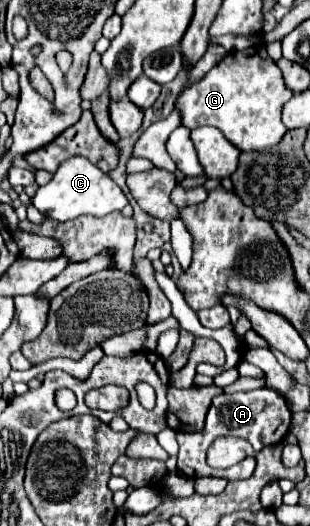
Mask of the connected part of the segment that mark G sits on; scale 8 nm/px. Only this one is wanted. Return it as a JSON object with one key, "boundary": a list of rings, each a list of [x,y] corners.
{"boundary":[[[259,44],[227,54],[201,82],[179,96],[177,106],[183,114],[183,126],[191,130],[199,126],[215,126],[233,146],[251,152],[267,150],[283,138],[287,128],[281,122],[281,108],[291,96],[293,92],[285,86],[281,70],[271,60],[265,46]]]}

